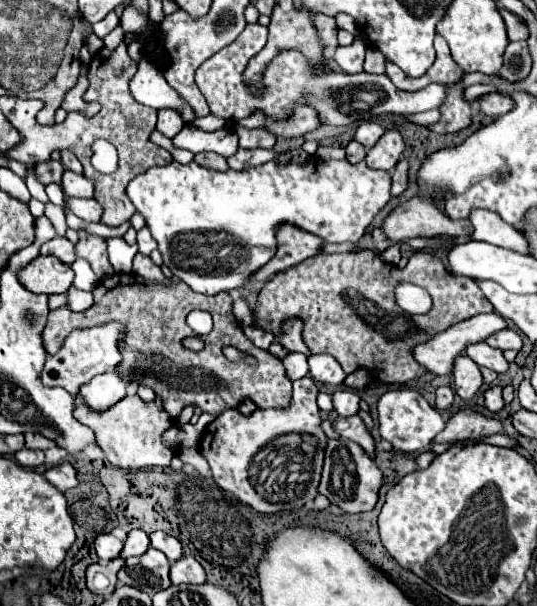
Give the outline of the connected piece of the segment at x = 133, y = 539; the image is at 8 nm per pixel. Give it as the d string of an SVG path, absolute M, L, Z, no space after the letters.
M132 529L124 541L124 549L122 549L122 559L128 559L132 555L142 555L150 545L148 535L142 529Z

